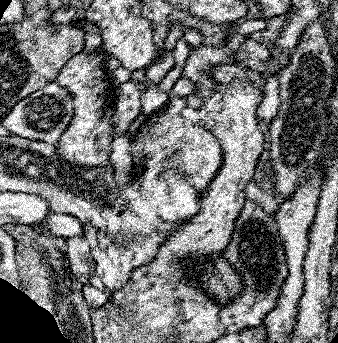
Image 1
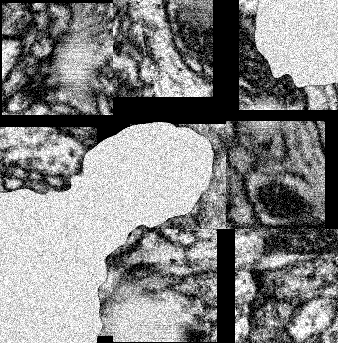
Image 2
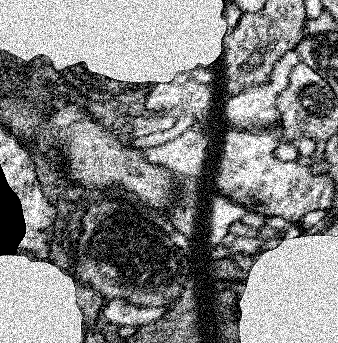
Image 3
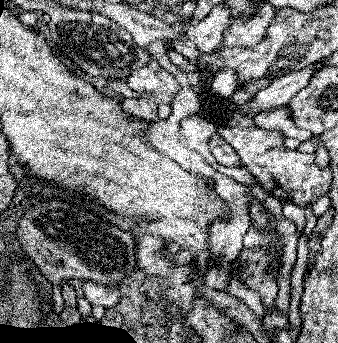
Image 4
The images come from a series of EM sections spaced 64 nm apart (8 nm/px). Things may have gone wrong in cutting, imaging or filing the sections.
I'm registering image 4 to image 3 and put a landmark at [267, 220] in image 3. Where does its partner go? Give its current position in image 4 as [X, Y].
[282, 207]

